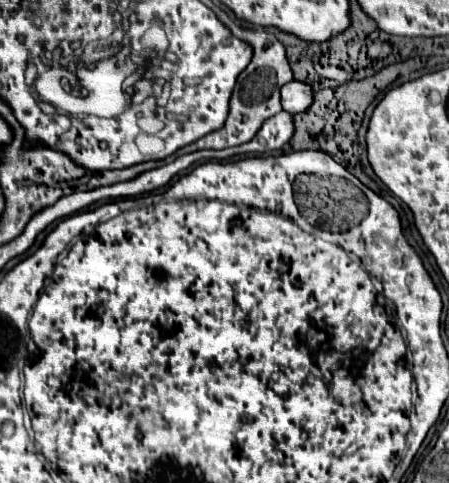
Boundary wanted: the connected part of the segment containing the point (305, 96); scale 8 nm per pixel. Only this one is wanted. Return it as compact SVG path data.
M293 80L281 88L281 106L289 114L305 112L305 108L309 108L309 100L313 100L313 92L307 84Z

